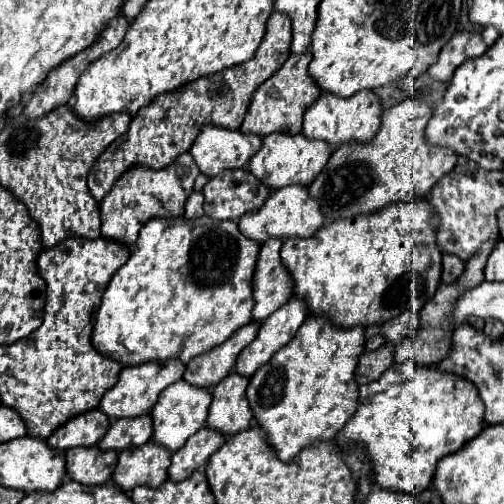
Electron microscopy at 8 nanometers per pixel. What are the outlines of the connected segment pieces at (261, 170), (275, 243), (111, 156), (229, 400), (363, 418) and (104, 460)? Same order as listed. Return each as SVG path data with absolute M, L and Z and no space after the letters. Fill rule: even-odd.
M271 133L271 135L263 137L261 149L251 157L249 171L253 175L257 175L257 179L267 183L271 189L279 189L279 187L293 185L293 183L311 185L315 175L319 175L319 171L325 167L327 159L331 157L333 151L335 151L335 147L329 145L327 141L305 139L303 133L297 133L297 135Z
M269 239L261 245L255 277L253 277L253 319L265 321L275 309L293 297L293 277L281 261L281 239Z
M275 11L267 21L267 33L251 61L227 67L221 73L215 73L213 77L195 79L175 89L173 93L169 91L155 97L147 107L143 107L131 119L127 133L115 139L111 147L107 147L99 155L99 159L93 163L87 177L93 197L101 201L111 191L119 175L133 165L161 169L173 163L177 155L181 155L183 151L189 151L189 147L193 145L195 137L199 135L205 123L213 123L227 129L239 129L255 89L263 81L267 81L277 69L281 69L281 65L287 61L291 53L289 47L291 47L291 19L285 13ZM207 99L209 99L209 105L207 105Z
M231 371L223 383L213 387L213 403L209 407L207 427L213 427L225 435L233 435L251 425L253 415L245 397L247 385L249 377L239 377L239 373Z
M405 361L389 367L377 381L359 387L359 407L339 433L337 443L345 449L353 443L367 445L375 485L419 493L431 485L439 459L481 433L483 415L485 407L473 383L435 365Z
M73 447L67 451L67 475L83 485L107 483L115 471L119 453L93 447Z

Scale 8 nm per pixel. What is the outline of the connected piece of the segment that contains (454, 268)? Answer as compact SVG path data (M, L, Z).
M443 253L443 283L453 283L465 269L465 263L463 259L459 259L457 255L451 255L451 253Z

